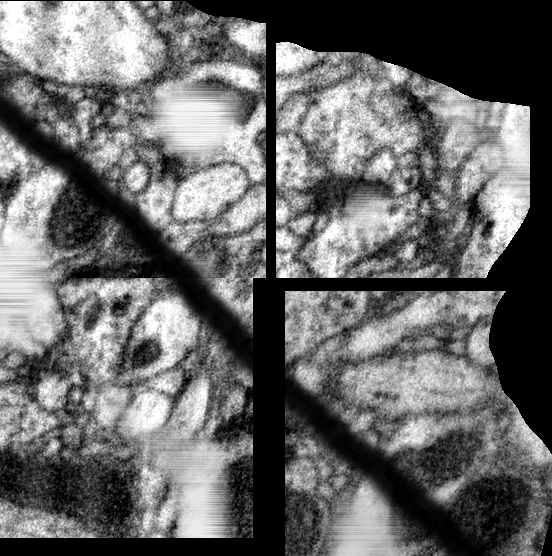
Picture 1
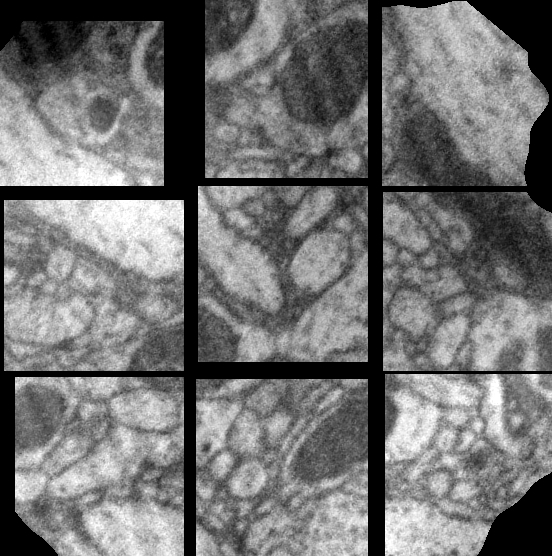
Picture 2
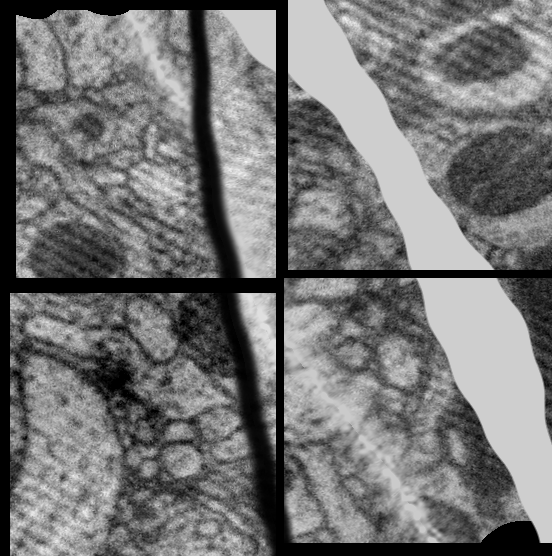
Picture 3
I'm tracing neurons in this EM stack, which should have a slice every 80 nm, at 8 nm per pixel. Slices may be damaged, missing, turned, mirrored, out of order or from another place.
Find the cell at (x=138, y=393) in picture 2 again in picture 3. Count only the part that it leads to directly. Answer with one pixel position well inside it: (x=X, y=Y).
(x=149, y=323)

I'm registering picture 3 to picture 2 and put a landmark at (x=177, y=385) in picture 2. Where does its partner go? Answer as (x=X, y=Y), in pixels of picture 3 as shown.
(x=193, y=345)

